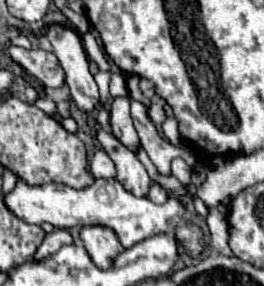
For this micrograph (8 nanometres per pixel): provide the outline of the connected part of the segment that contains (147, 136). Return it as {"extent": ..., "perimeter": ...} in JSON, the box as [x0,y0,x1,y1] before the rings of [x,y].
{"extent":[132,101,182,175],"perimeter":[[[132,101],[132,119],[134,119],[134,127],[138,131],[140,137],[140,145],[146,149],[150,161],[156,165],[158,173],[162,175],[170,175],[170,161],[178,155],[182,155],[180,147],[174,147],[172,143],[164,141],[154,123],[148,117],[148,107],[140,101]]]}

